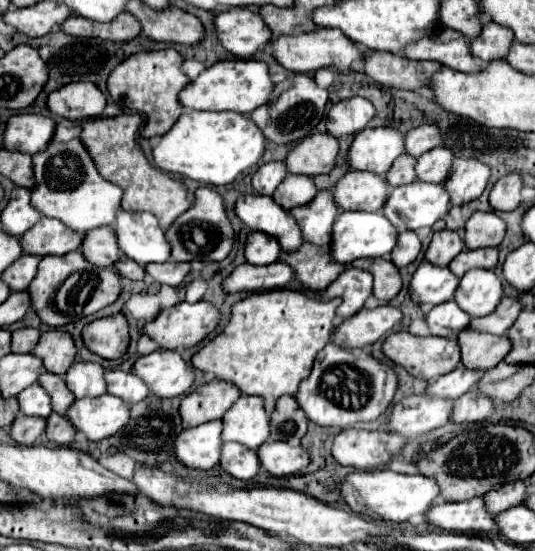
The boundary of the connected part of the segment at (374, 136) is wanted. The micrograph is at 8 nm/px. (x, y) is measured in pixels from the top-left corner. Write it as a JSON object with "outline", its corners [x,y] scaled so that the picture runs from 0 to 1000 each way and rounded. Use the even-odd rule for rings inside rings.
{"outline":[[[733,229],[684,232],[665,243],[650,272],[650,298],[658,309],[721,316],[748,279],[755,279],[755,243],[748,236]]]}

